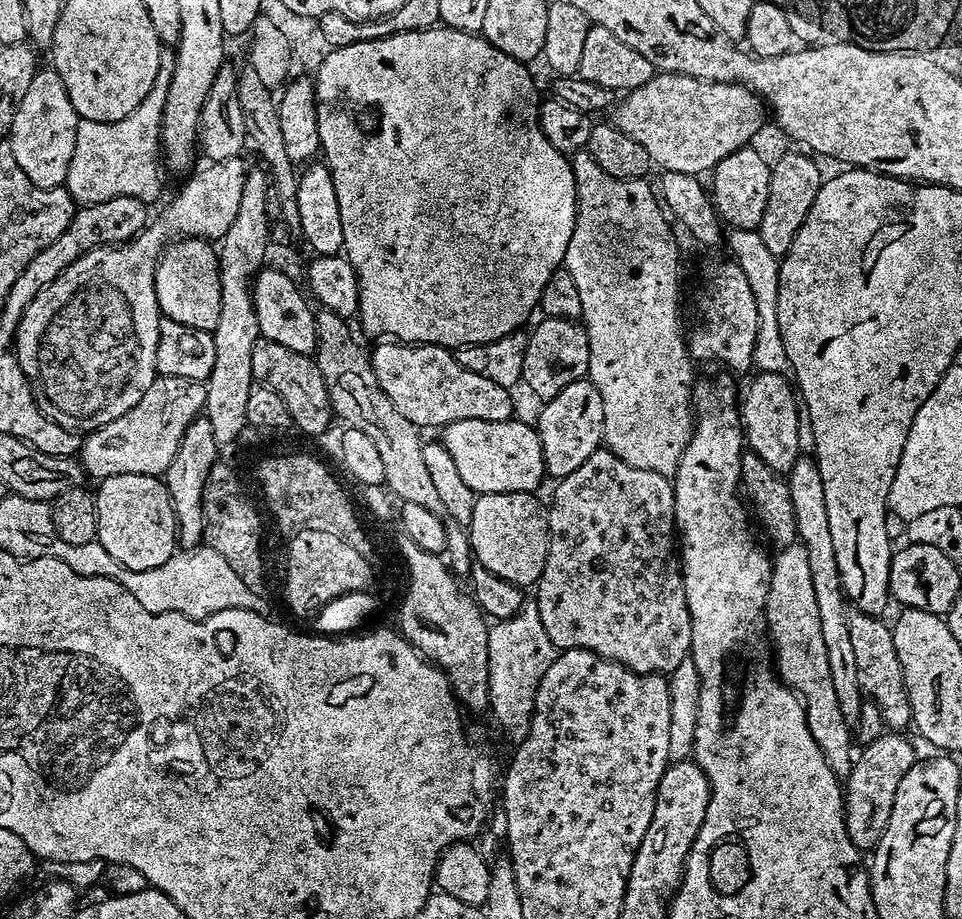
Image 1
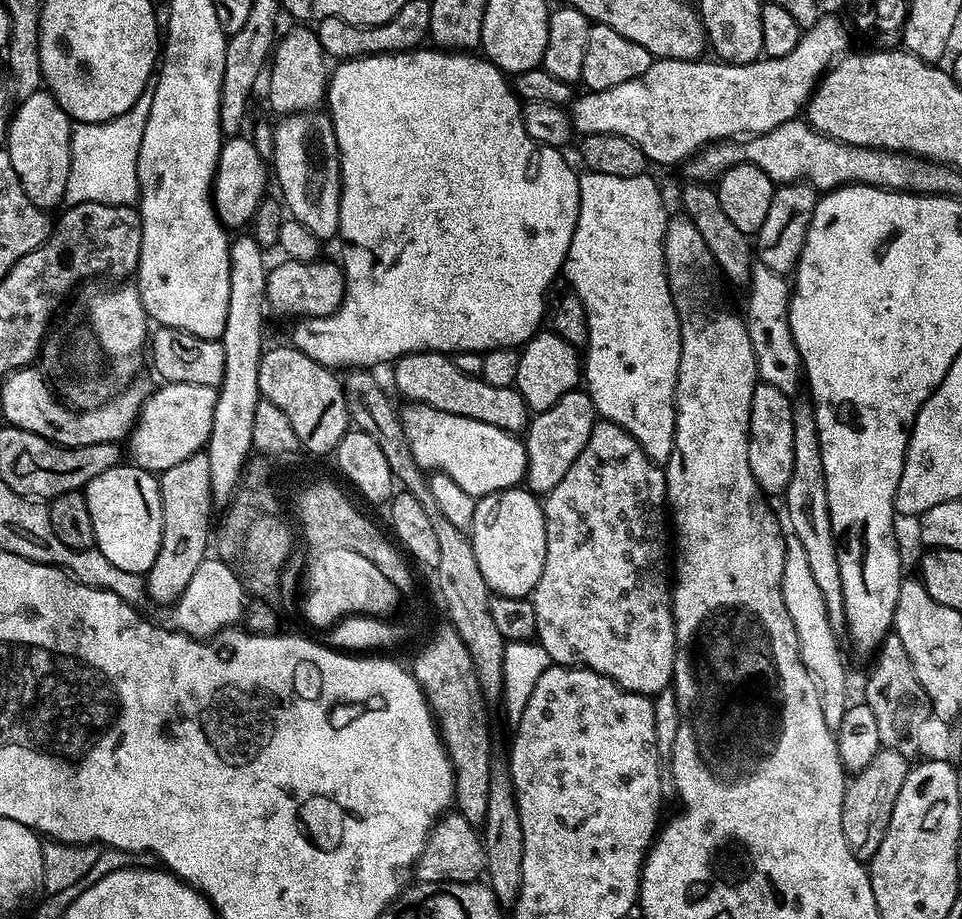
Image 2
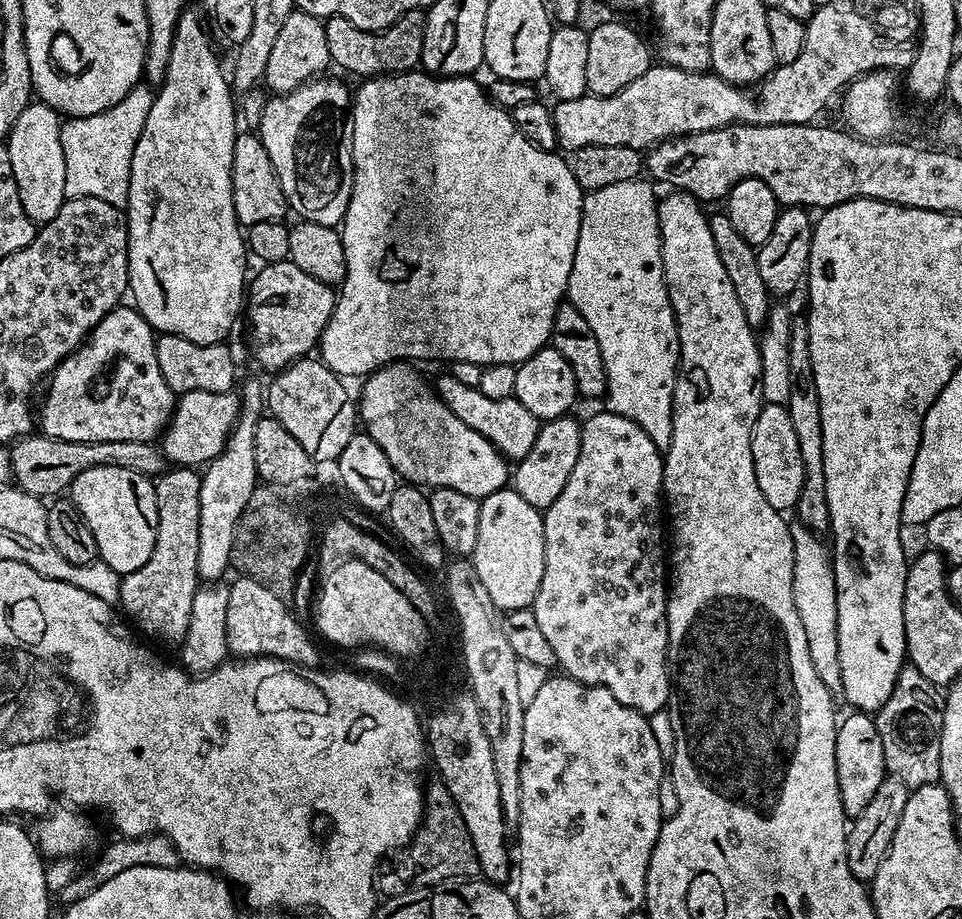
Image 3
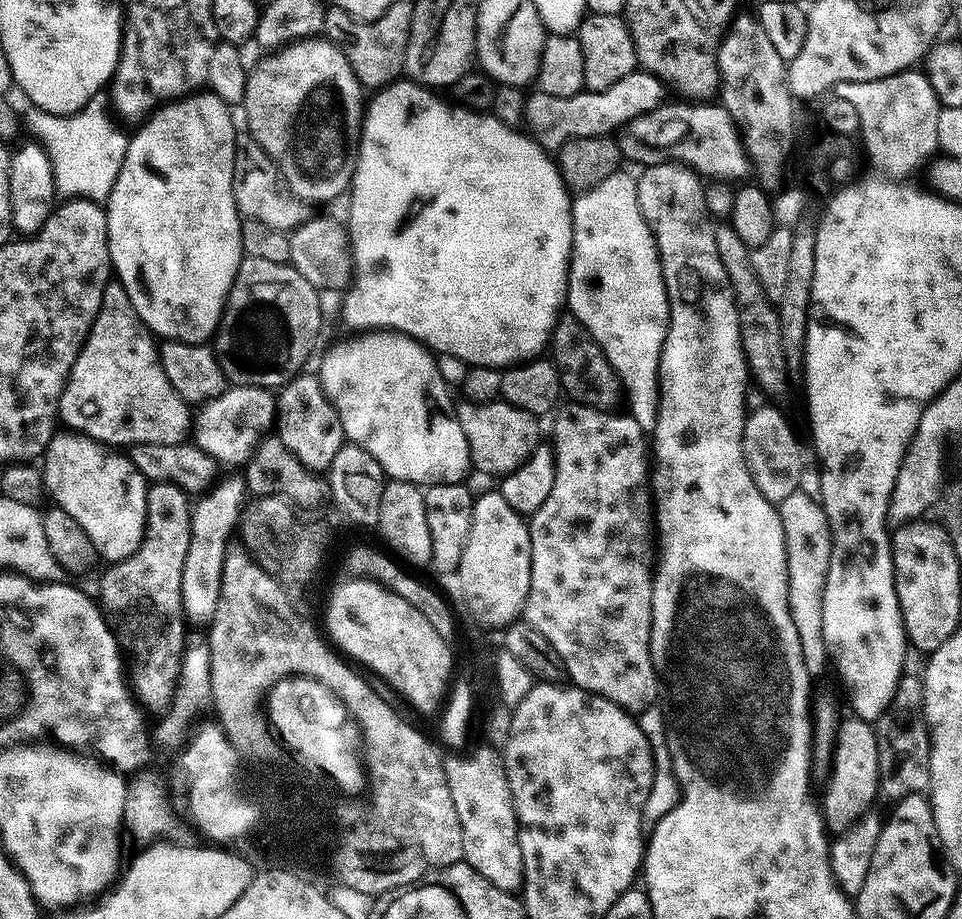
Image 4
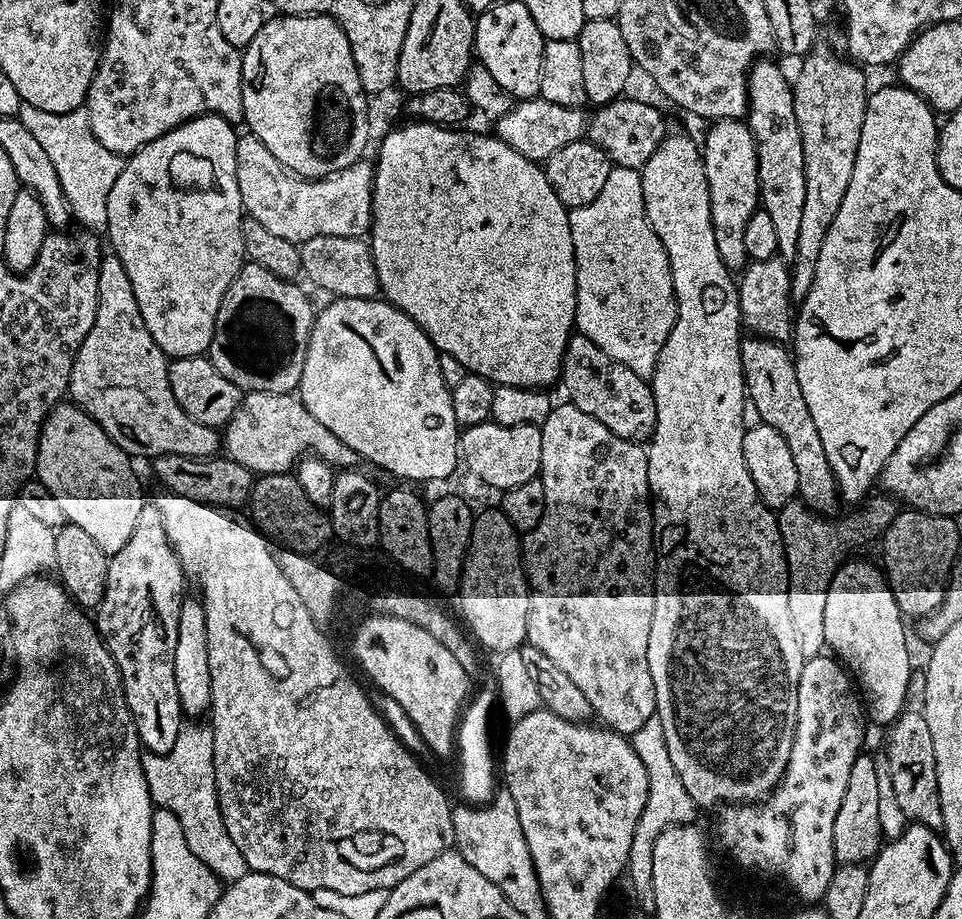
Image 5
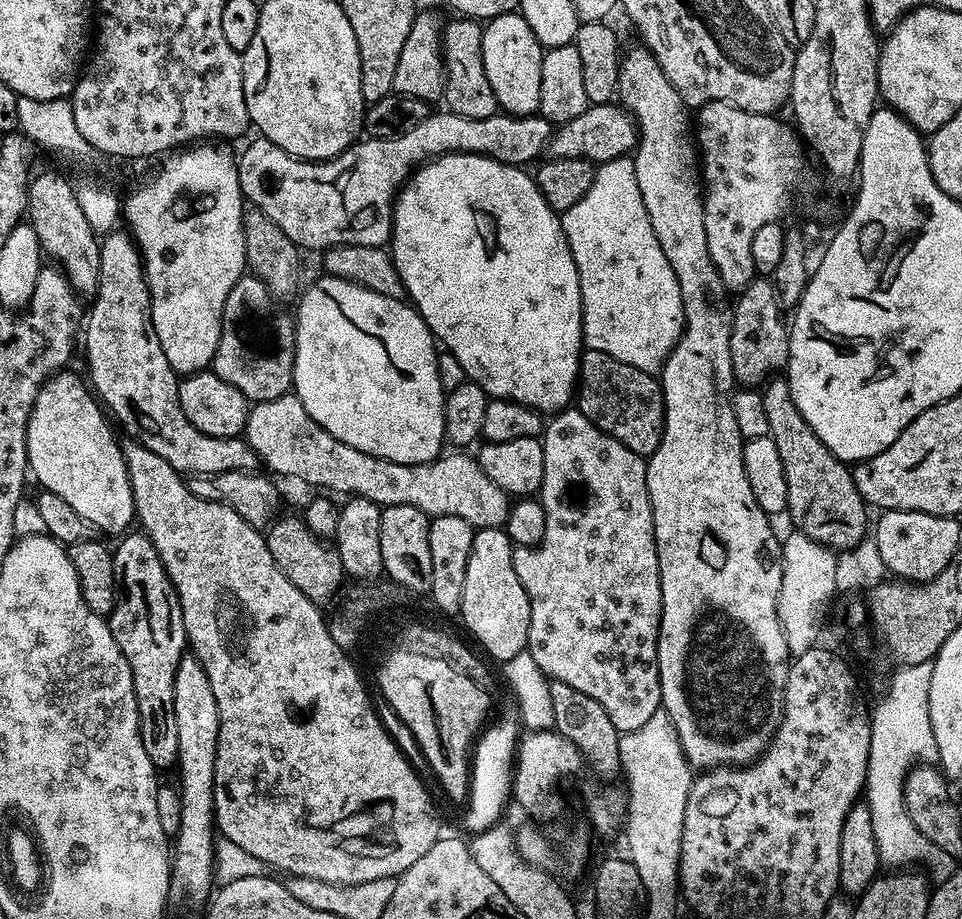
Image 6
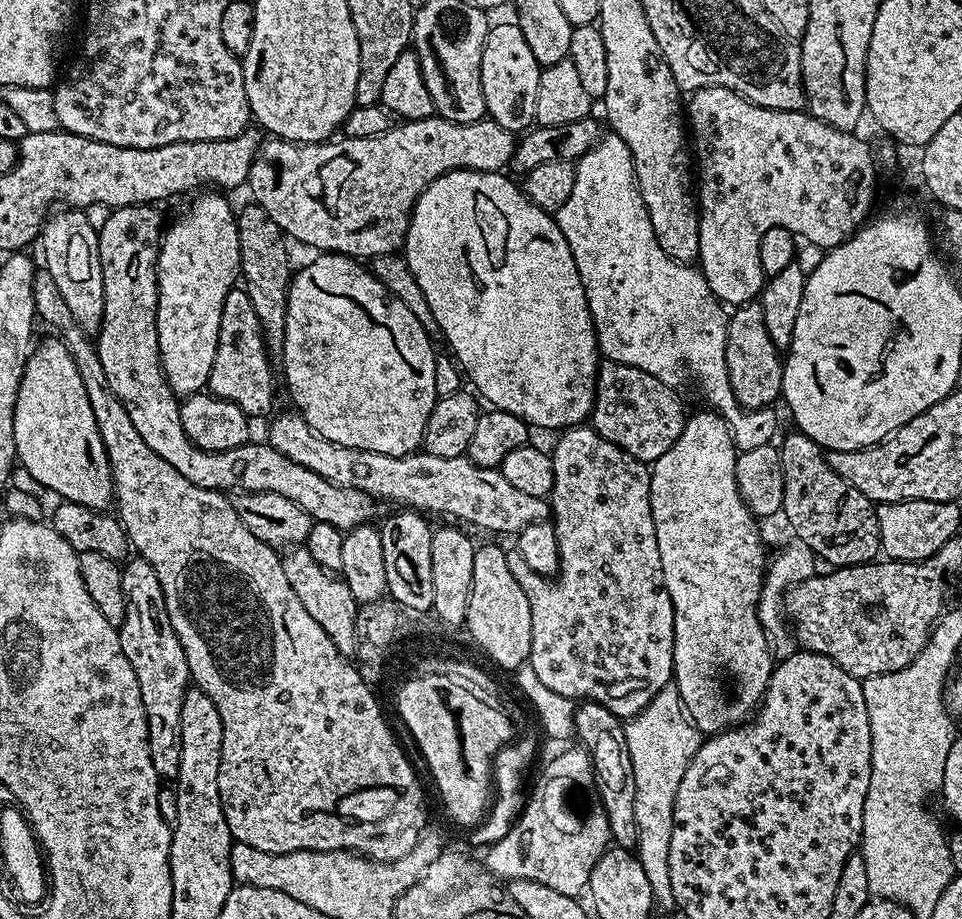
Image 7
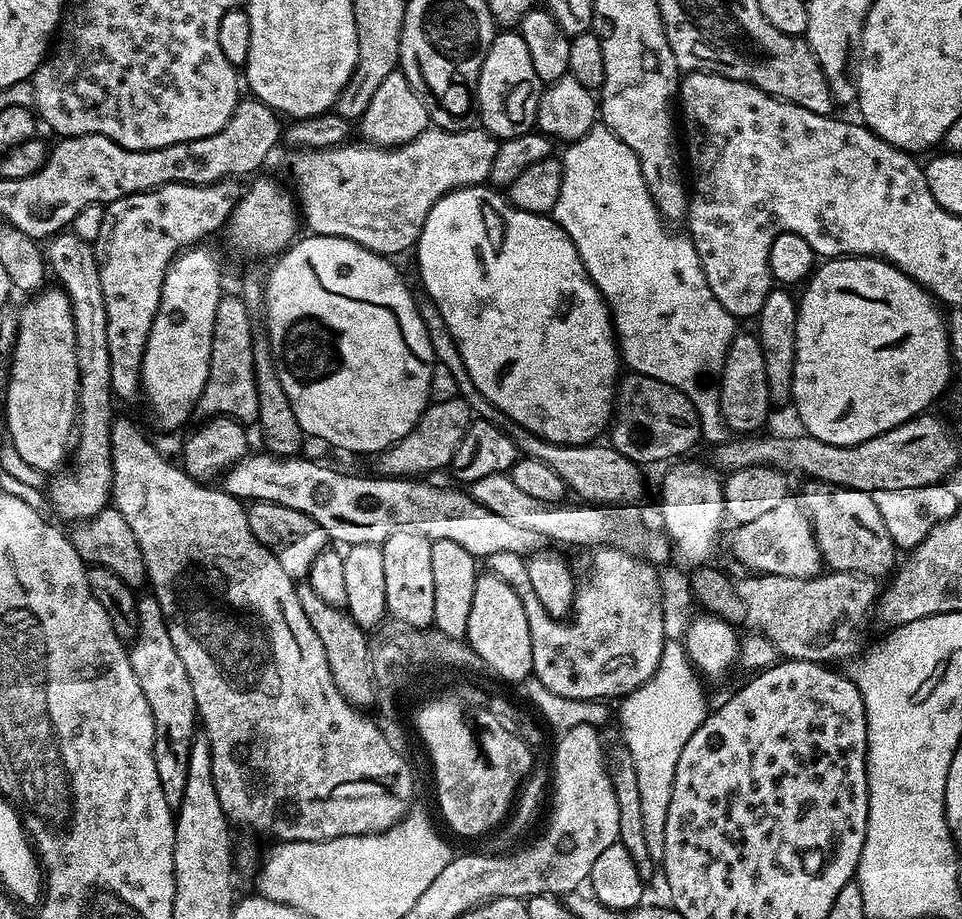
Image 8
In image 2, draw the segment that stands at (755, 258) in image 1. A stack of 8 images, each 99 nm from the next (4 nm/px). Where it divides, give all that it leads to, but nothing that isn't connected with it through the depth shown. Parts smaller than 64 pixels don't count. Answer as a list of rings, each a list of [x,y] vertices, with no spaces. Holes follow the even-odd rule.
[[[755,263],[748,285],[748,306],[744,309],[747,333],[754,349],[757,377],[765,384],[774,385],[787,396],[794,396],[798,380],[802,378],[800,352],[789,326],[791,287],[785,275],[778,274],[765,264]]]

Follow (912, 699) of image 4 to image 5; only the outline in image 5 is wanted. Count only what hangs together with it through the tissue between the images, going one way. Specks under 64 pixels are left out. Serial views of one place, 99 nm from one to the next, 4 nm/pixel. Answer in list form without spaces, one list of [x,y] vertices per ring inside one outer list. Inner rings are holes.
[[[905,710],[899,720],[887,729],[888,732],[888,768],[890,786],[894,786],[894,798],[898,798],[898,807],[905,821],[921,824],[933,830],[944,827],[942,802],[938,794],[938,770],[934,758],[934,738],[930,738],[930,726],[926,726],[923,711]]]

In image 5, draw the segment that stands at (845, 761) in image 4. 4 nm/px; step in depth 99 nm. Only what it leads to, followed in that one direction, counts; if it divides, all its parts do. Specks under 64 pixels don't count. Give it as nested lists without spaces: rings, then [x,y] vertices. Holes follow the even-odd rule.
[[[861,754],[850,770],[846,795],[842,806],[838,806],[838,818],[834,818],[834,850],[837,865],[863,864],[875,860],[882,847],[884,831],[878,822],[878,778],[881,771],[876,769],[868,754]]]

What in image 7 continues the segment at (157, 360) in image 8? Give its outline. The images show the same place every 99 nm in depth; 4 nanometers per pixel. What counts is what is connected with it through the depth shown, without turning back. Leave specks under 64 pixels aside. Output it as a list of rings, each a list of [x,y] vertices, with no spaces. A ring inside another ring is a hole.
[[[208,190],[197,195],[192,205],[185,210],[184,216],[180,216],[172,225],[167,225],[160,242],[160,253],[156,259],[156,293],[158,302],[156,303],[156,329],[158,330],[158,346],[160,347],[160,365],[164,367],[164,377],[168,379],[168,384],[177,397],[187,398],[205,391],[208,379],[214,366],[214,358],[218,350],[218,334],[220,333],[220,323],[222,322],[222,306],[226,302],[226,294],[237,283],[240,276],[240,243],[238,242],[238,226],[234,208],[228,205],[227,195],[216,190]]]

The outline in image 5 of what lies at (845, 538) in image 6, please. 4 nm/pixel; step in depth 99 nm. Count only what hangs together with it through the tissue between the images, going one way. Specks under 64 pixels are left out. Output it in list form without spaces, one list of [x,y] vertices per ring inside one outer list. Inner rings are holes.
[[[748,334],[740,341],[740,357],[744,363],[744,387],[747,399],[754,402],[758,409],[760,422],[766,426],[774,426],[786,438],[786,447],[794,457],[794,466],[798,466],[798,496],[808,509],[819,514],[832,512],[842,504],[840,487],[836,485],[834,470],[826,458],[826,450],[822,447],[822,438],[818,435],[818,426],[814,426],[814,417],[810,414],[810,406],[806,406],[806,397],[802,394],[802,386],[798,386],[796,362],[791,351],[788,352],[779,340],[770,340],[767,336]]]

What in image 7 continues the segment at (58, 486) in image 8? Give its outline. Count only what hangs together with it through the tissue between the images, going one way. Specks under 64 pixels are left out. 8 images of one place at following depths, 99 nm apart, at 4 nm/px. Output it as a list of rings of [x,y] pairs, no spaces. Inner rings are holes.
[[[72,210],[68,216],[56,216],[40,229],[38,245],[44,255],[43,267],[48,269],[66,307],[84,332],[96,334],[104,317],[104,287],[100,261],[100,234],[97,225],[87,220],[85,213]]]

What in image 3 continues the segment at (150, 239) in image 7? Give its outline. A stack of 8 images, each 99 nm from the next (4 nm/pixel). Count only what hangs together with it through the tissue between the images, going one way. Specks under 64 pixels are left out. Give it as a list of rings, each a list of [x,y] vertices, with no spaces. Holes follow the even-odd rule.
[[[117,306],[110,309],[91,329],[88,344],[81,343],[76,351],[52,373],[44,409],[39,409],[38,424],[43,435],[68,444],[101,444],[119,440],[155,441],[167,429],[178,403],[177,393],[158,370],[154,329],[135,307]]]

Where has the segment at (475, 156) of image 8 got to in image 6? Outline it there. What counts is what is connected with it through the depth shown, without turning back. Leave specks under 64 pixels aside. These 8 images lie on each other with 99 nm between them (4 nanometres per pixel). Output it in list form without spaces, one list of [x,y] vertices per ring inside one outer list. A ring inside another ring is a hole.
[[[441,110],[433,111],[421,122],[398,138],[385,140],[361,139],[346,149],[333,160],[300,160],[297,156],[286,154],[274,142],[263,138],[256,141],[238,156],[236,169],[240,179],[240,190],[244,193],[247,203],[258,206],[270,222],[274,222],[301,249],[320,248],[327,250],[333,244],[346,246],[387,245],[392,239],[392,205],[396,203],[396,193],[404,187],[409,176],[422,164],[438,156],[447,156],[449,152],[473,152],[479,156],[489,156],[503,164],[528,166],[539,152],[548,147],[548,139],[554,131],[553,124],[545,116],[509,116],[497,114],[490,118],[471,120],[459,116],[457,112]]]

